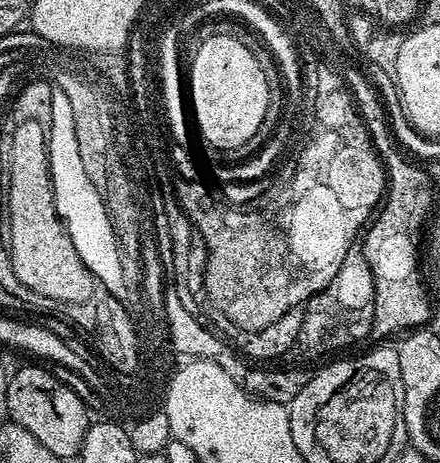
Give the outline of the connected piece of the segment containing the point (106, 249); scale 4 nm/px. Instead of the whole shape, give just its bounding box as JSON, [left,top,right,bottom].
[48,87,122,275]

